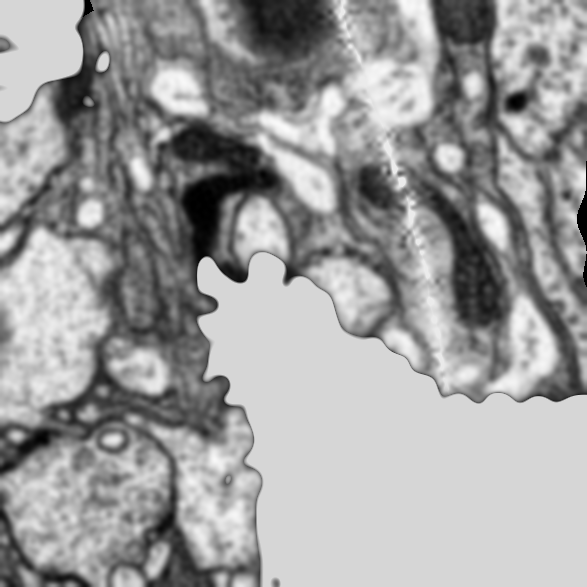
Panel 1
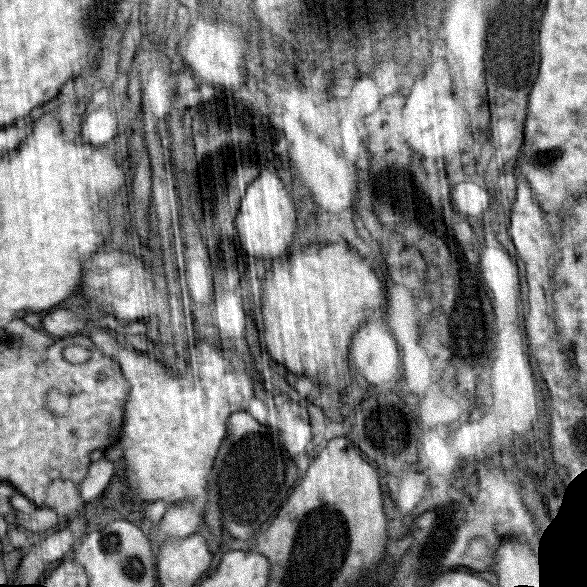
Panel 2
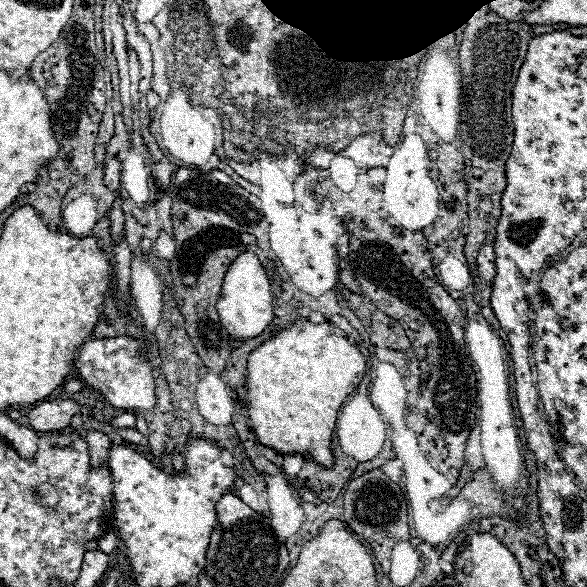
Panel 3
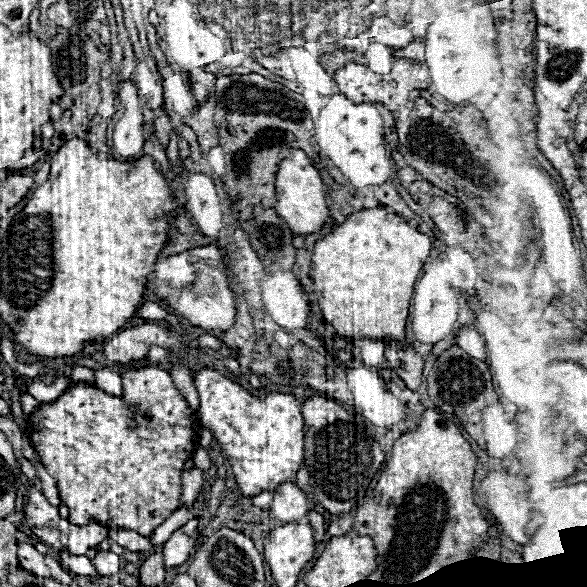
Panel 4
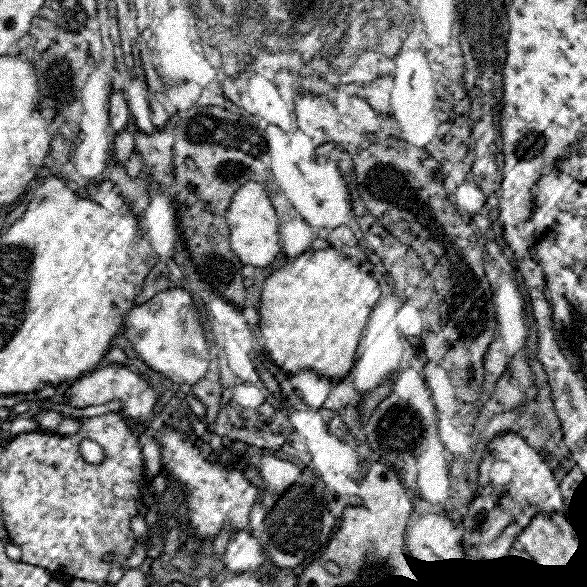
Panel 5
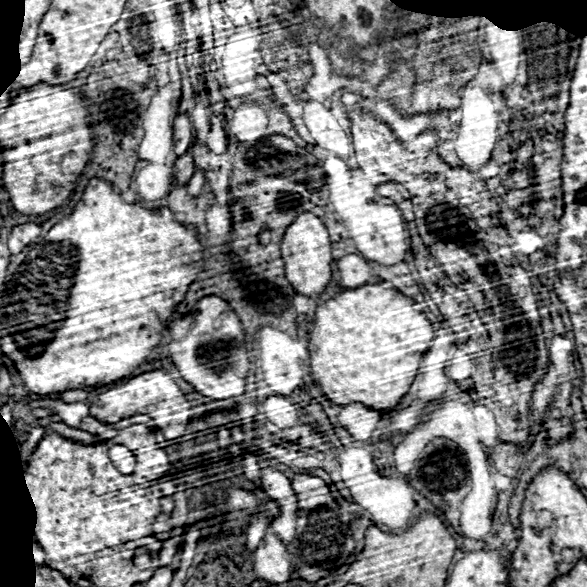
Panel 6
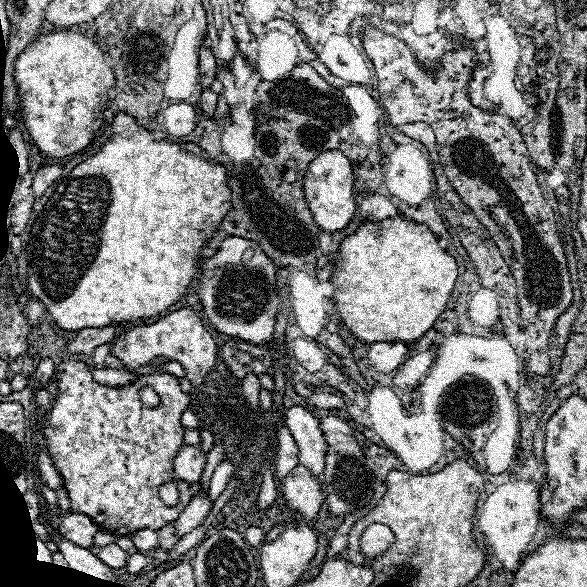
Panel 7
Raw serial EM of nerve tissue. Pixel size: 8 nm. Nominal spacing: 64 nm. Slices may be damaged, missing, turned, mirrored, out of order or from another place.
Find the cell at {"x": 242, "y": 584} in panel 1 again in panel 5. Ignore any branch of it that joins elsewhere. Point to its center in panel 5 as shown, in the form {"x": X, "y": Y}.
{"x": 245, "y": 554}

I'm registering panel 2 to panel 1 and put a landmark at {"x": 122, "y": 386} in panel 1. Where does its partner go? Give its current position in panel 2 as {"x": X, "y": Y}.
{"x": 95, "y": 303}

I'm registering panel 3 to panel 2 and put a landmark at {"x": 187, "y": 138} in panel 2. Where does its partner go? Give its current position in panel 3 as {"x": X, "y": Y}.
{"x": 165, "y": 226}

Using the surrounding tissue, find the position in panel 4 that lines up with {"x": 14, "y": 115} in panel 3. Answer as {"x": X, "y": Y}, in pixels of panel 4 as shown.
{"x": 22, "y": 62}

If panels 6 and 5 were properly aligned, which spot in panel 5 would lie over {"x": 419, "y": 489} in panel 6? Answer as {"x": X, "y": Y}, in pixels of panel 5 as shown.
{"x": 373, "y": 448}

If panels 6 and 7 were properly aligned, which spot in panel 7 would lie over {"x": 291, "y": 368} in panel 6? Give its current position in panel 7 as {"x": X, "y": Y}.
{"x": 316, "y": 307}

